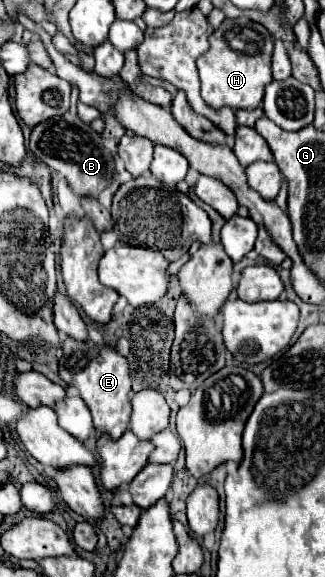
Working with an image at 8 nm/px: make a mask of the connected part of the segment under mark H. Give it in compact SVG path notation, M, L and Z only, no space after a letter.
M224 25L216 29L210 37L210 49L198 59L200 83L202 83L202 99L214 107L232 107L232 109L256 109L264 97L264 87L272 81L272 51L274 43L272 37L266 35L266 43L254 53L246 55L242 51L234 51L228 41L224 39Z

